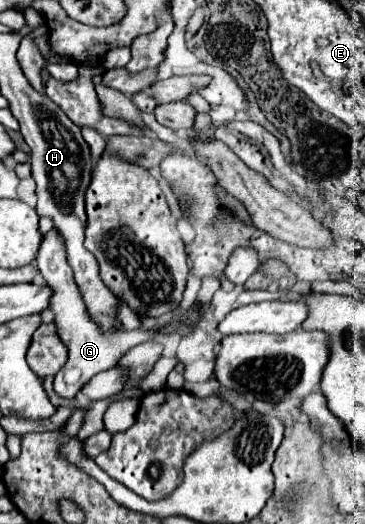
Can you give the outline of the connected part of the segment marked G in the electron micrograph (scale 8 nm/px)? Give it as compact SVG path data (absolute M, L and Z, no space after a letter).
M55 229L49 231L41 243L41 249L37 253L37 267L43 275L43 279L47 281L47 285L53 289L53 301L51 301L49 309L55 313L55 323L59 327L59 335L69 349L69 361L55 375L55 383L53 383L53 389L59 397L73 399L77 395L77 391L91 377L115 367L117 361L121 359L121 353L125 353L125 349L131 349L133 345L139 345L141 341L155 339L153 333L149 333L145 329L125 331L125 333L123 333L123 329L121 329L121 333L101 333L101 329L97 329L97 325L93 325L93 321L89 321L89 313L85 313L85 305L81 305L81 295L77 293L77 285L73 281L73 271L65 259L63 241Z

